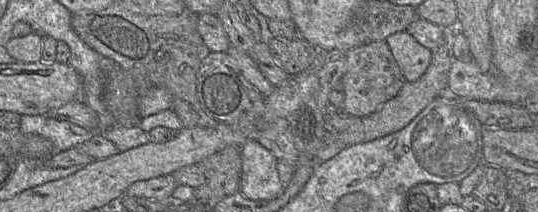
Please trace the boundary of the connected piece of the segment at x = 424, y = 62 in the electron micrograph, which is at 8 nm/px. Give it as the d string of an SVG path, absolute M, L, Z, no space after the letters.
M406 31L397 32L385 40L405 80L417 81L430 65L432 52Z

